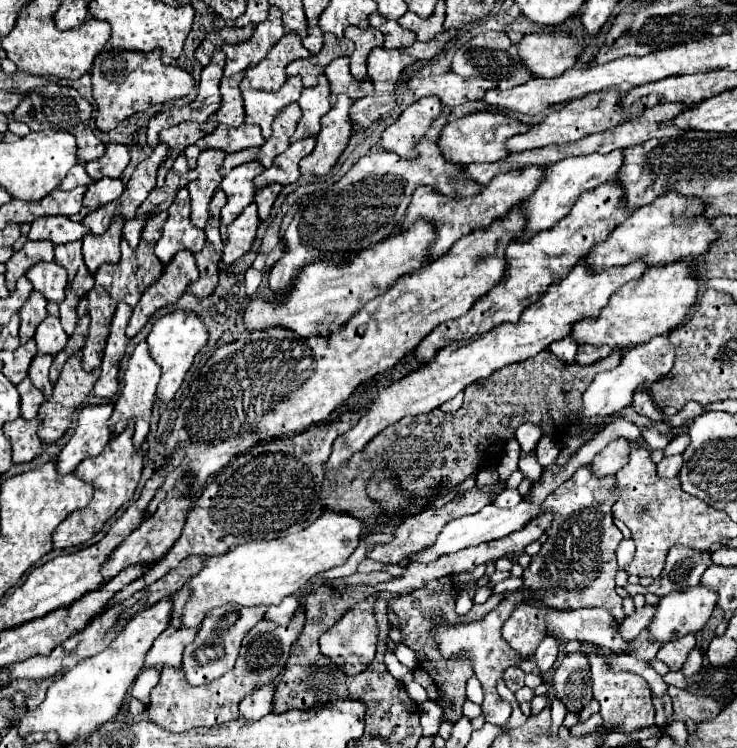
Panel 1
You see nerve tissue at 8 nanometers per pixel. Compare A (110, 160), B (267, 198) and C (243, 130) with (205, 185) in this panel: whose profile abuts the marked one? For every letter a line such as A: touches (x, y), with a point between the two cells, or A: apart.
A: apart
B: apart
C: touches (208, 148)

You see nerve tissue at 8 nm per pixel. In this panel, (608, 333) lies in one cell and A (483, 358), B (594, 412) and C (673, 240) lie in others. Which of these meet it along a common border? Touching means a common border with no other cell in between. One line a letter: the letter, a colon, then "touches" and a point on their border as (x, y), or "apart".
A: touches (607, 302)
B: touches (646, 341)
C: touches (670, 262)

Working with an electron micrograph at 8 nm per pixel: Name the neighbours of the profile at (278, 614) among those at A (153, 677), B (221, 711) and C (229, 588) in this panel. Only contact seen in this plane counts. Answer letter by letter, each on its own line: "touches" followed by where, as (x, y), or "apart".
A: apart
B: touches (282, 625)
C: touches (280, 601)

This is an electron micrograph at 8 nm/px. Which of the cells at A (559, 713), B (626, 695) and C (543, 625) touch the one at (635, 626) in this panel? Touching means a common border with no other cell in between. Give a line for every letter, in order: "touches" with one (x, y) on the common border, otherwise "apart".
A: apart
B: apart
C: touches (619, 636)

